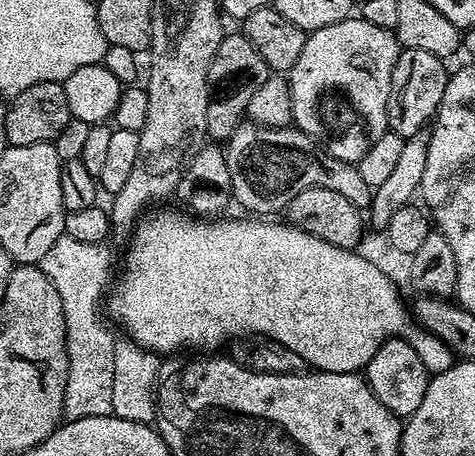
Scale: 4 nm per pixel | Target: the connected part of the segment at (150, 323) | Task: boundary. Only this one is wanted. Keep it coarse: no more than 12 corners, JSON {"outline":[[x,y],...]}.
{"outline":[[144,217],[105,310],[159,356],[239,322],[353,374],[457,358],[355,250],[280,220]]}

